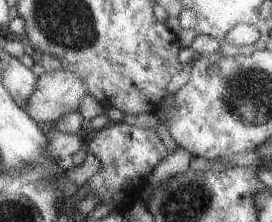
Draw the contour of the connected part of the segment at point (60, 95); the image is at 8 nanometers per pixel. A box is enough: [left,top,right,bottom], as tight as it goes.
[24,68,88,125]

